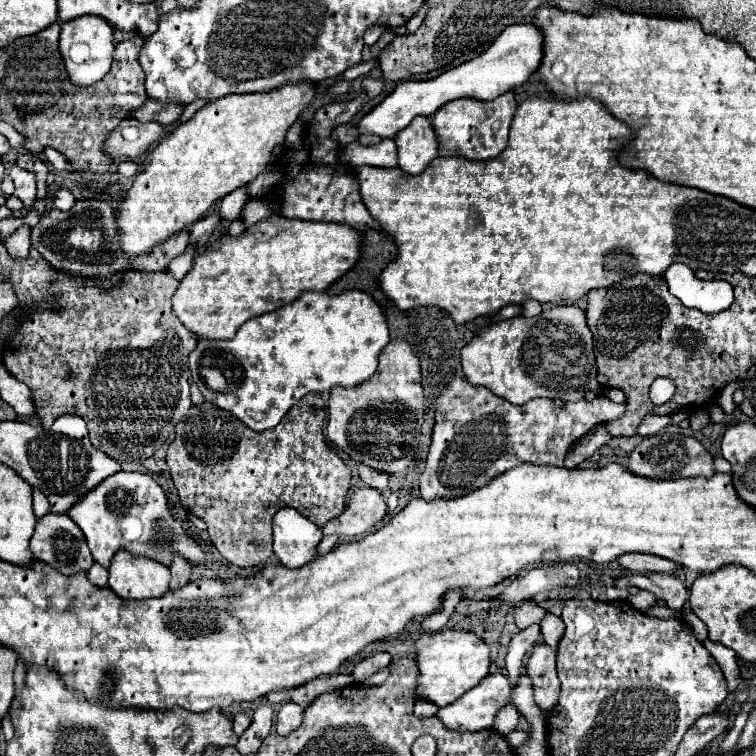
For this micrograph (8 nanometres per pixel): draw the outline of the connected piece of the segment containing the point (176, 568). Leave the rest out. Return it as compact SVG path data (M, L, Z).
M176 556L174 560L172 560L172 566L168 566L170 568L170 574L172 574L172 578L170 578L170 588L172 586L182 586L184 582L188 584L192 578L190 578L190 564L184 560L184 558L180 558L180 556Z

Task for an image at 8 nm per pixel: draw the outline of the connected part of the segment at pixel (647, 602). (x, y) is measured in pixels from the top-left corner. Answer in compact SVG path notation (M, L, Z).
M639 590L635 595L629 595L628 601L632 606L640 611L646 611L648 608L657 605L656 597L651 592Z

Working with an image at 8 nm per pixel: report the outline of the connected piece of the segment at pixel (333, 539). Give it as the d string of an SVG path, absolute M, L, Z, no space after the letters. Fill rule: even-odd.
M335 535L325 536L318 545L316 557L328 554L339 542L339 538Z

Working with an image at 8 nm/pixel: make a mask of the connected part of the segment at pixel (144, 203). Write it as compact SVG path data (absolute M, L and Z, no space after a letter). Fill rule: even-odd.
M292 82L280 86L280 90L270 90L268 94L230 94L218 102L206 104L198 110L192 120L180 124L148 154L147 162L138 172L132 188L126 192L120 208L116 212L116 224L120 228L120 246L132 264L136 256L148 254L154 244L166 240L178 230L194 224L212 208L214 202L222 200L232 190L248 184L272 160L272 150L278 144L284 144L288 128L298 120L298 116L314 100L316 84L312 82Z

